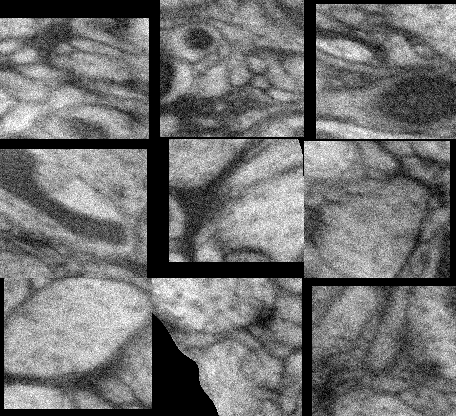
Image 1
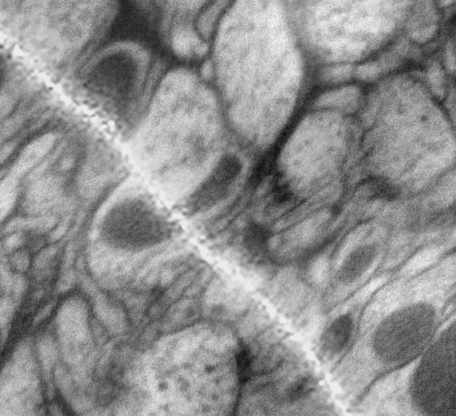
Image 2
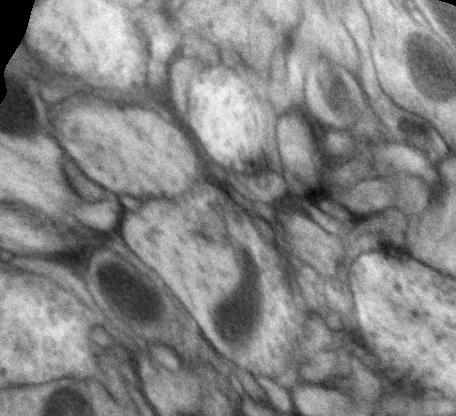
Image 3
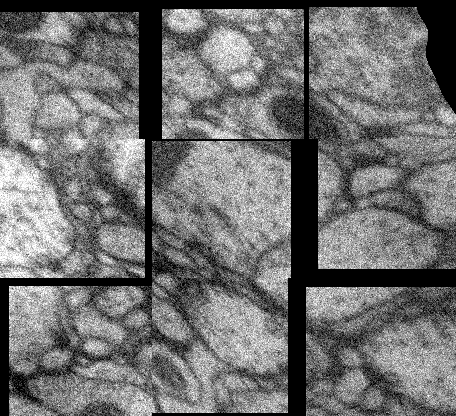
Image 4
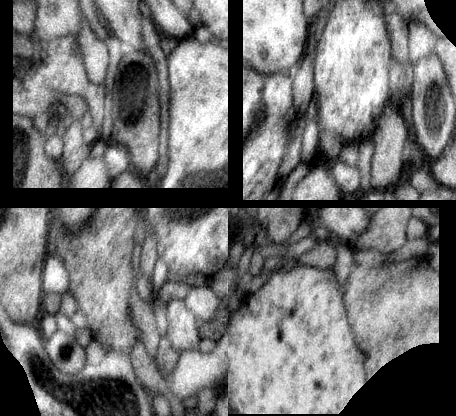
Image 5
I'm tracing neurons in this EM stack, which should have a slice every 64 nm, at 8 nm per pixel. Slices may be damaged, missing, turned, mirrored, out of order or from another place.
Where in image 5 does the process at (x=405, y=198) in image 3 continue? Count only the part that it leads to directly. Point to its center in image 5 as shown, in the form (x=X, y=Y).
(x=385, y=234)

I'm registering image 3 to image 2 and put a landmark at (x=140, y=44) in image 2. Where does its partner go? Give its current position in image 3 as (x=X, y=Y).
(x=96, y=256)

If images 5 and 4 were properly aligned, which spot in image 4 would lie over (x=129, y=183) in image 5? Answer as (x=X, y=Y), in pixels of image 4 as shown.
(x=224, y=91)

